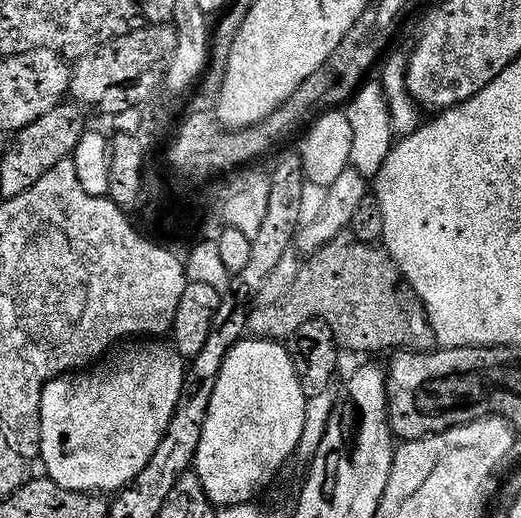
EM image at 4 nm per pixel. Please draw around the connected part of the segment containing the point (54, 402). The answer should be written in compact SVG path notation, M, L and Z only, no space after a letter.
M157 338L126 343L117 350L122 352L106 355L92 370L57 376L46 384L41 395L39 460L45 463L49 479L69 491L117 494L128 488L151 462L181 401L187 371L186 357L172 343L161 343L165 342Z

